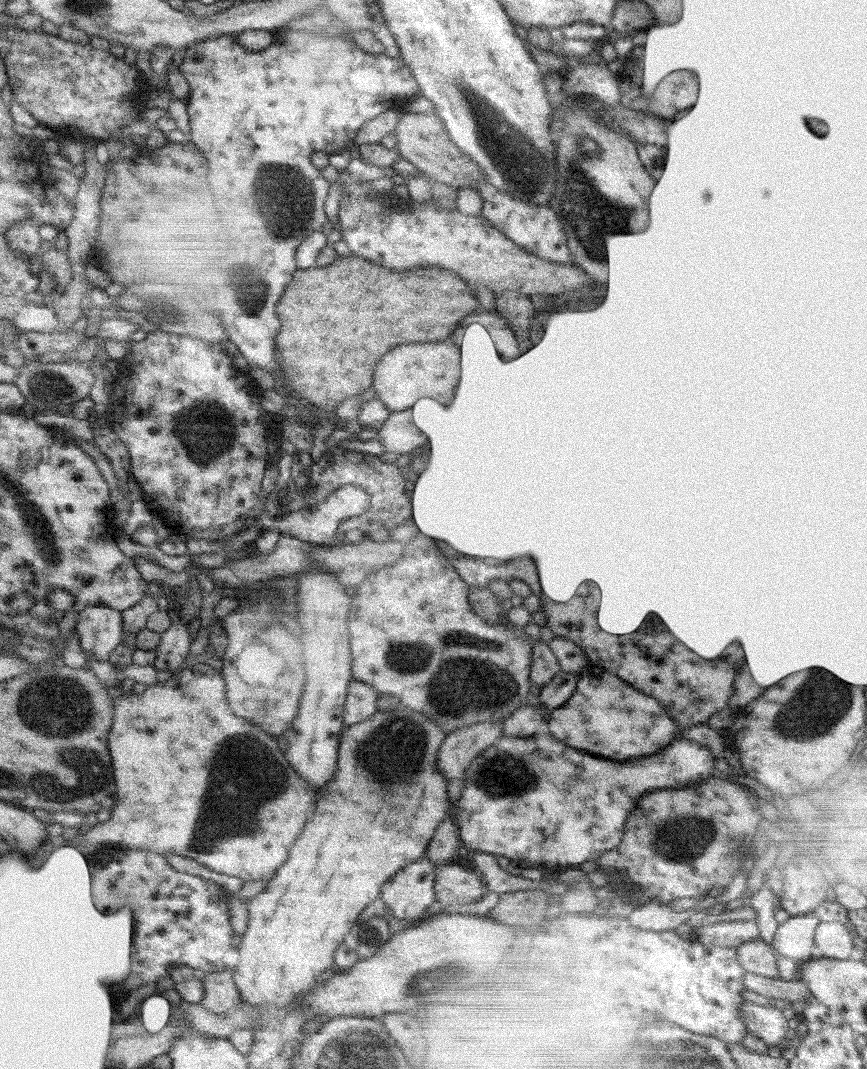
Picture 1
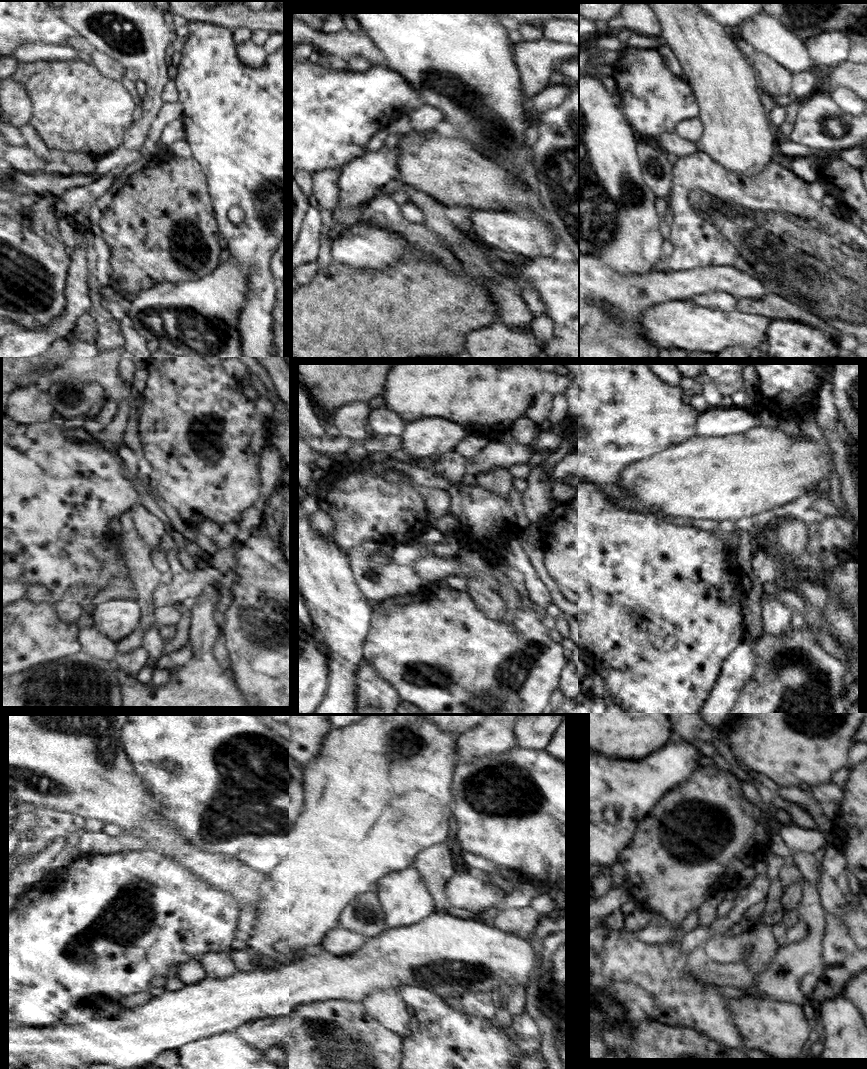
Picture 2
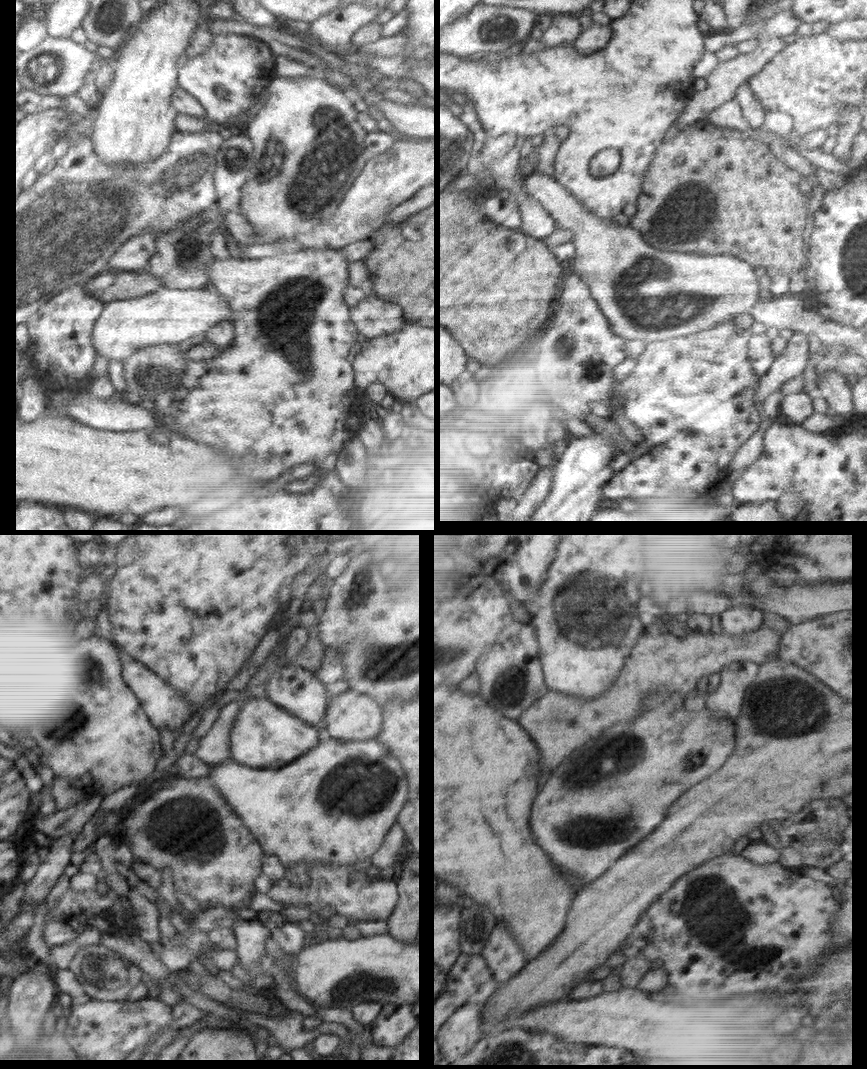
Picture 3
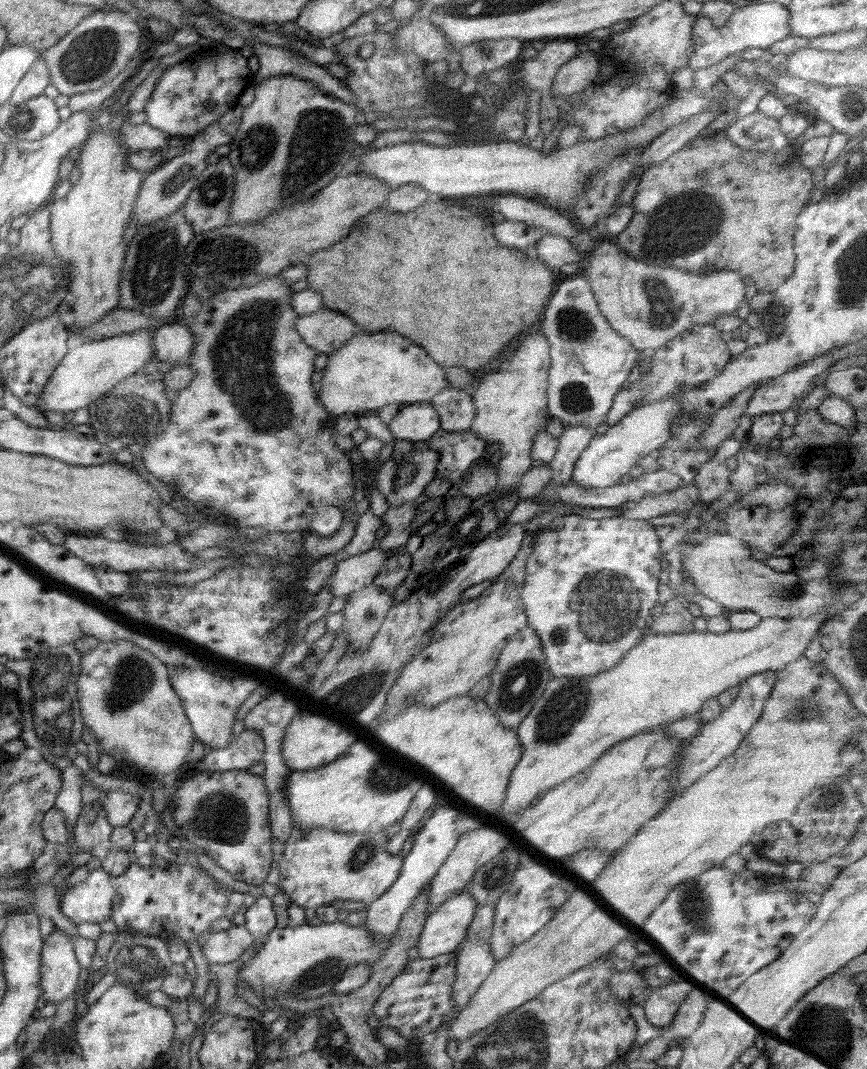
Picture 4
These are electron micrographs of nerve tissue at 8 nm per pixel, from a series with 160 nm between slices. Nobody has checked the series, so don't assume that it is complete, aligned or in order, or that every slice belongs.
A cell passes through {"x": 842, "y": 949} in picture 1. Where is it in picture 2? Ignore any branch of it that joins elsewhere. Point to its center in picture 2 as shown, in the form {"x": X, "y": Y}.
{"x": 837, "y": 945}

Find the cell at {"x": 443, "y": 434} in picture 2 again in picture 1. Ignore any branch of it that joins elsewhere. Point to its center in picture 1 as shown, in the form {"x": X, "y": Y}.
{"x": 407, "y": 431}

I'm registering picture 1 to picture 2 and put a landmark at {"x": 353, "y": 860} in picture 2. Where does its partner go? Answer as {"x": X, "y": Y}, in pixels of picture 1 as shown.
{"x": 360, "y": 869}

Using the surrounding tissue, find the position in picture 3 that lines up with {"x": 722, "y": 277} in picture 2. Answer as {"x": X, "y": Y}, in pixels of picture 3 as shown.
{"x": 158, "y": 258}

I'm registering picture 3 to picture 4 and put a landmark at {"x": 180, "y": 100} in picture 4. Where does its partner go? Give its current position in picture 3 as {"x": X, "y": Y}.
{"x": 204, "y": 71}

